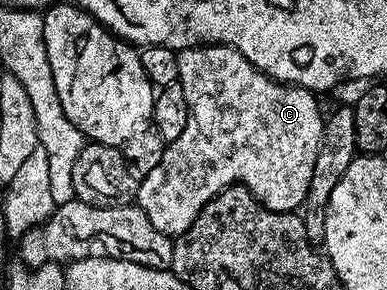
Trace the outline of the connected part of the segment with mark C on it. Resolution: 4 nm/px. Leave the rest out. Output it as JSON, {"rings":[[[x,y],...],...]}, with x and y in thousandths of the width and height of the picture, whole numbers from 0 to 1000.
{"rings":[[[579,155],[483,162],[475,176],[457,179],[457,207],[463,210],[457,283],[473,293],[473,321],[483,331],[483,362],[488,366],[483,445],[473,445],[473,459],[463,459],[463,472],[429,503],[421,555],[411,555],[411,569],[401,569],[401,583],[372,593],[370,614],[354,634],[351,710],[364,714],[370,734],[380,734],[380,748],[406,790],[439,817],[470,810],[499,772],[504,748],[514,748],[514,734],[525,721],[525,707],[535,707],[535,693],[553,686],[579,645],[605,638],[636,645],[690,721],[765,731],[786,703],[793,679],[793,652],[804,638],[804,593],[814,586],[814,541],[824,541],[824,500],[835,486],[840,414],[835,383],[819,372],[822,331],[811,317],[796,314],[791,300],[762,300],[742,286],[721,286],[703,262],[685,259],[638,190],[607,162]]]}

